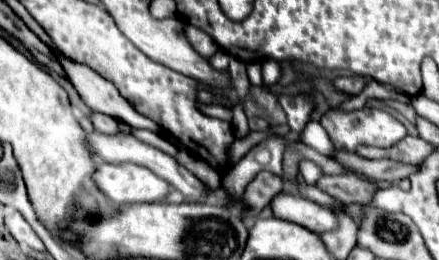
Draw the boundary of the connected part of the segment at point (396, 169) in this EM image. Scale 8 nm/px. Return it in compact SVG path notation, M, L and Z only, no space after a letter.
M337 151L337 161L341 161L345 167L361 171L369 177L387 179L387 181L395 181L395 183L419 171L419 165L405 165L405 163L391 161L391 159L369 161L369 159L363 159L363 157L359 157L355 153L347 153L347 151Z

